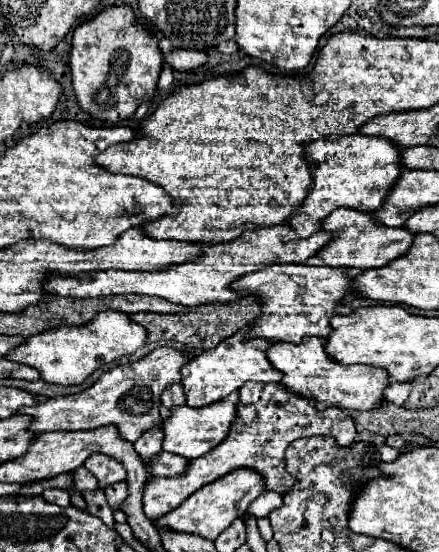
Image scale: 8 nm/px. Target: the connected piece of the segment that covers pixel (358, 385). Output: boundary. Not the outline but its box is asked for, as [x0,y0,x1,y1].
[266,338,390,410]

